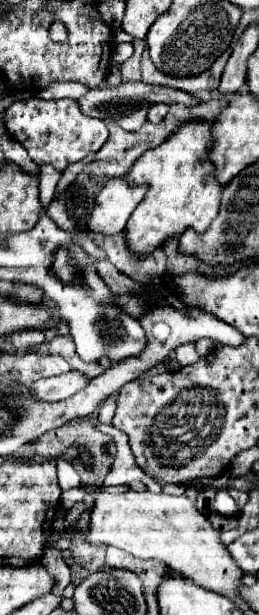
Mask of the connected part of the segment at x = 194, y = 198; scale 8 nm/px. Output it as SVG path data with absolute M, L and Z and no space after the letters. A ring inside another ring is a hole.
M209 120L183 122L159 148L143 152L131 172L129 184L147 184L149 190L143 202L131 214L125 234L133 252L149 254L161 246L169 236L179 236L187 228L205 232L219 212L223 184L215 178L215 164L211 162L213 126ZM209 124L209 126L207 126Z

